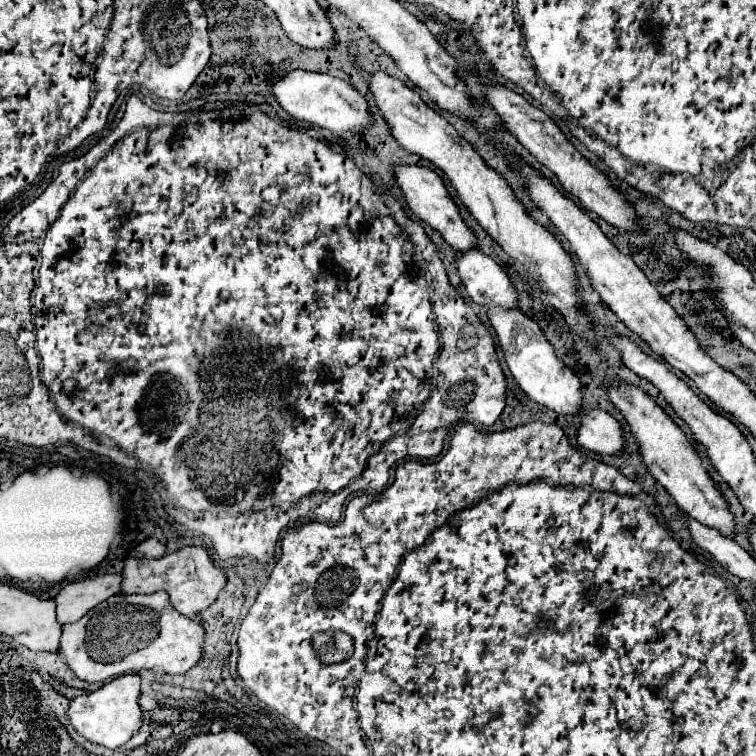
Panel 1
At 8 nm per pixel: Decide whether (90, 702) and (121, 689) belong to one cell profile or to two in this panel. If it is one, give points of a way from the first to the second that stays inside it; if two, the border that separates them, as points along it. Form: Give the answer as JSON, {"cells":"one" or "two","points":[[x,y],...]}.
{"cells":"one","points":[[105,696]]}

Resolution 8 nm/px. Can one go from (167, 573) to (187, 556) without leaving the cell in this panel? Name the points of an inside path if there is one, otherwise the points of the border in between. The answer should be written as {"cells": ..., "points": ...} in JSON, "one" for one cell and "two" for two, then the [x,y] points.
{"cells":"one","points":[[178,568]]}

